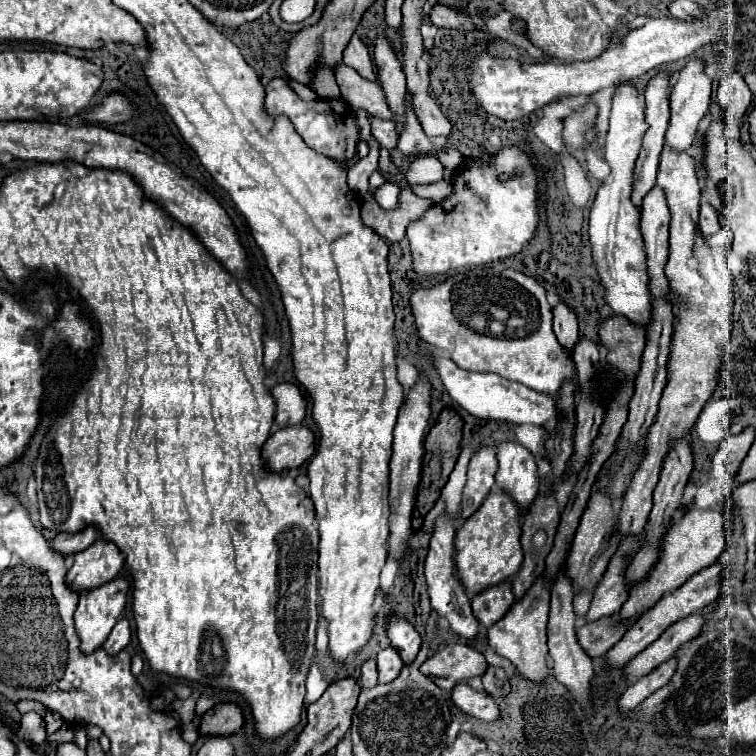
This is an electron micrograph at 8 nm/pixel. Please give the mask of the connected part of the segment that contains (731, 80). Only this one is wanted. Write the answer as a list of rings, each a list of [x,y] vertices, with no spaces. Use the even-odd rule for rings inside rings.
[[[734,71],[730,75],[724,75],[718,85],[718,103],[724,109],[724,121],[730,127],[740,127],[742,117],[748,111],[752,103],[752,91],[748,89],[744,77]]]

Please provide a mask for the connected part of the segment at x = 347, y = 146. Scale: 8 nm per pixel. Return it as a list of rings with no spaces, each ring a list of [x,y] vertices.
[[[276,77],[266,85],[266,97],[264,97],[264,109],[272,113],[272,117],[286,115],[296,133],[304,139],[306,145],[314,147],[314,151],[348,165],[350,159],[356,157],[356,145],[360,141],[358,137],[358,125],[356,125],[356,113],[354,109],[342,101],[342,99],[314,99],[314,101],[302,101],[284,79]]]

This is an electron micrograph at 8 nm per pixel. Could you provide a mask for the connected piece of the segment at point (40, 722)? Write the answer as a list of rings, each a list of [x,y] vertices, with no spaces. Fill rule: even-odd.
[[[28,711],[20,719],[20,733],[24,735],[24,739],[40,745],[46,741],[46,723],[36,711]]]

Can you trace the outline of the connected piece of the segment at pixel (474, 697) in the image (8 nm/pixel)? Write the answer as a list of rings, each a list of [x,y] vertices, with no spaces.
[[[458,683],[452,689],[452,701],[462,713],[468,713],[482,721],[494,721],[500,717],[496,701],[484,691],[474,691],[468,683]]]

